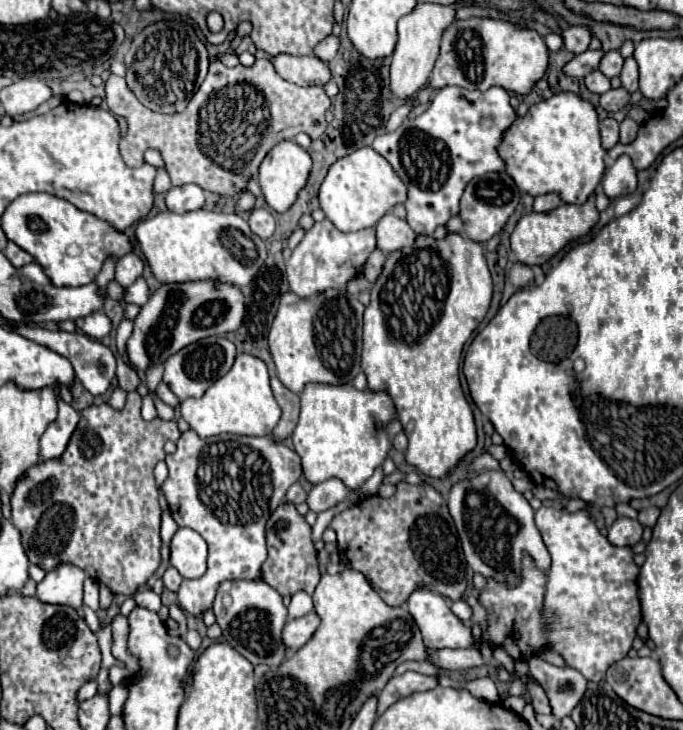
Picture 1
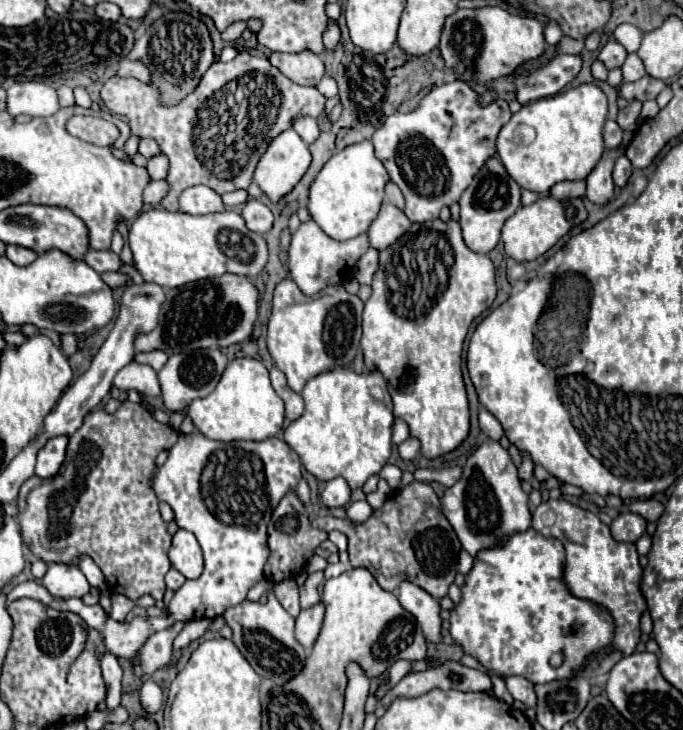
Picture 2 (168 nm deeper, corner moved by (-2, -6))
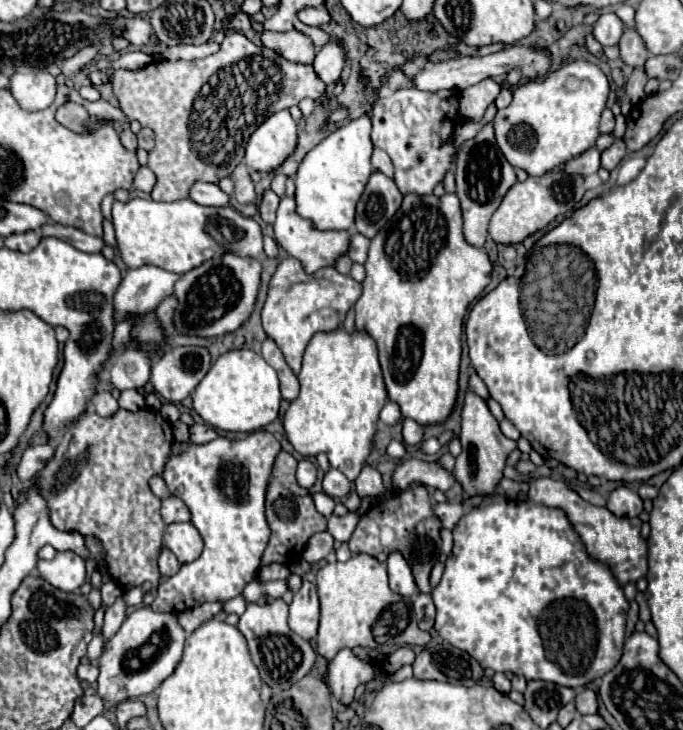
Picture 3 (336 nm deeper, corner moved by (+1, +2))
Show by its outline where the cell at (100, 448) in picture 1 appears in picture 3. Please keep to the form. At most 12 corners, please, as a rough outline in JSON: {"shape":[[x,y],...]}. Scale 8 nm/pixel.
{"shape":[[86,410],[34,478],[124,590],[160,584],[158,412]]}

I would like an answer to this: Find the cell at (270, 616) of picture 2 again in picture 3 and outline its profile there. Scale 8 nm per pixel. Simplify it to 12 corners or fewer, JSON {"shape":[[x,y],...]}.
{"shape":[[248,604],[238,630],[272,690],[314,666],[316,652],[288,628],[288,604]]}

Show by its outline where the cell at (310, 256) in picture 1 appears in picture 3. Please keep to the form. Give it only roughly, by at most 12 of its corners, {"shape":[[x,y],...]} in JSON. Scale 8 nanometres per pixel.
{"shape":[[280,200],[274,238],[308,274],[334,266],[350,230],[322,232]]}

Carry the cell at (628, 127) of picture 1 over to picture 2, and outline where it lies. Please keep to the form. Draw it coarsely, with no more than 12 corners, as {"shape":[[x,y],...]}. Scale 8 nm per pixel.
{"shape":[[631,100],[619,114],[623,130],[635,130],[641,102]]}

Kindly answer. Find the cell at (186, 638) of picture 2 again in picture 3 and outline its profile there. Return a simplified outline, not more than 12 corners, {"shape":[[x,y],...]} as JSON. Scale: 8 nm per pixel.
{"shape":[[134,610],[100,656],[106,710],[154,692],[182,658],[174,614]]}

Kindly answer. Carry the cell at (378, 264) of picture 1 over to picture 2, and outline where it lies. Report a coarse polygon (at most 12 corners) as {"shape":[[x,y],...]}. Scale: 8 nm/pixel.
{"shape":[[375,248],[359,258],[355,278],[359,284],[371,284],[379,264]]}

